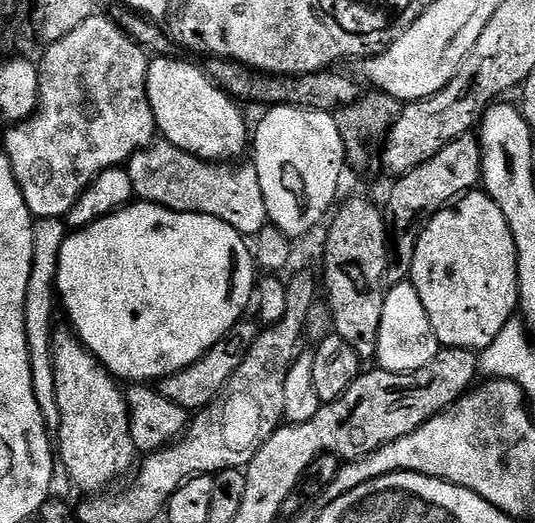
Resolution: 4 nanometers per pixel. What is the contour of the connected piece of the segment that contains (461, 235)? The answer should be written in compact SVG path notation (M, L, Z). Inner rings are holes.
M474 190L463 195L453 206L447 206L438 211L435 216L430 217L421 225L417 233L418 241L414 244L414 253L410 256L410 280L409 283L414 289L417 303L422 303L422 308L426 311L426 320L430 323L430 328L434 331L434 336L439 340L443 349L469 350L475 348L481 350L489 346L506 327L510 320L510 315L515 315L516 301L518 300L518 274L515 261L512 259L512 244L510 239L510 227L506 224L506 219L502 211L496 206L496 202L486 195L485 191Z

